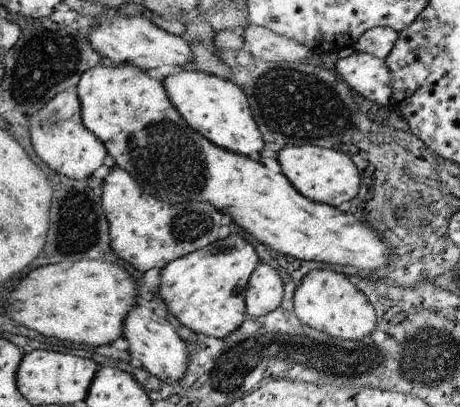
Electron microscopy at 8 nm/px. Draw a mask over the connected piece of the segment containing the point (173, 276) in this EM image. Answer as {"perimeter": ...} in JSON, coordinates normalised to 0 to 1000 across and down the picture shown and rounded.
{"perimeter":[[[496,575],[463,602],[372,641],[350,663],[350,695],[339,725],[361,759],[402,806],[424,821],[489,830],[539,784],[535,710],[546,671],[561,658],[563,629],[554,609],[520,580]]]}

